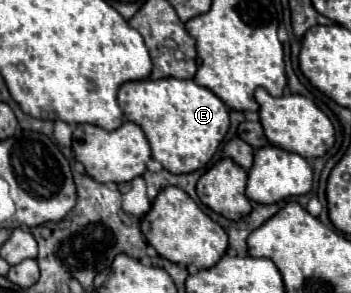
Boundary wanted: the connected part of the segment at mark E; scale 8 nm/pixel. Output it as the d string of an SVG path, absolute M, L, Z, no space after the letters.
M142 79L128 81L118 91L118 105L128 121L140 125L152 147L152 157L170 173L192 173L210 163L228 133L226 105L194 79Z

